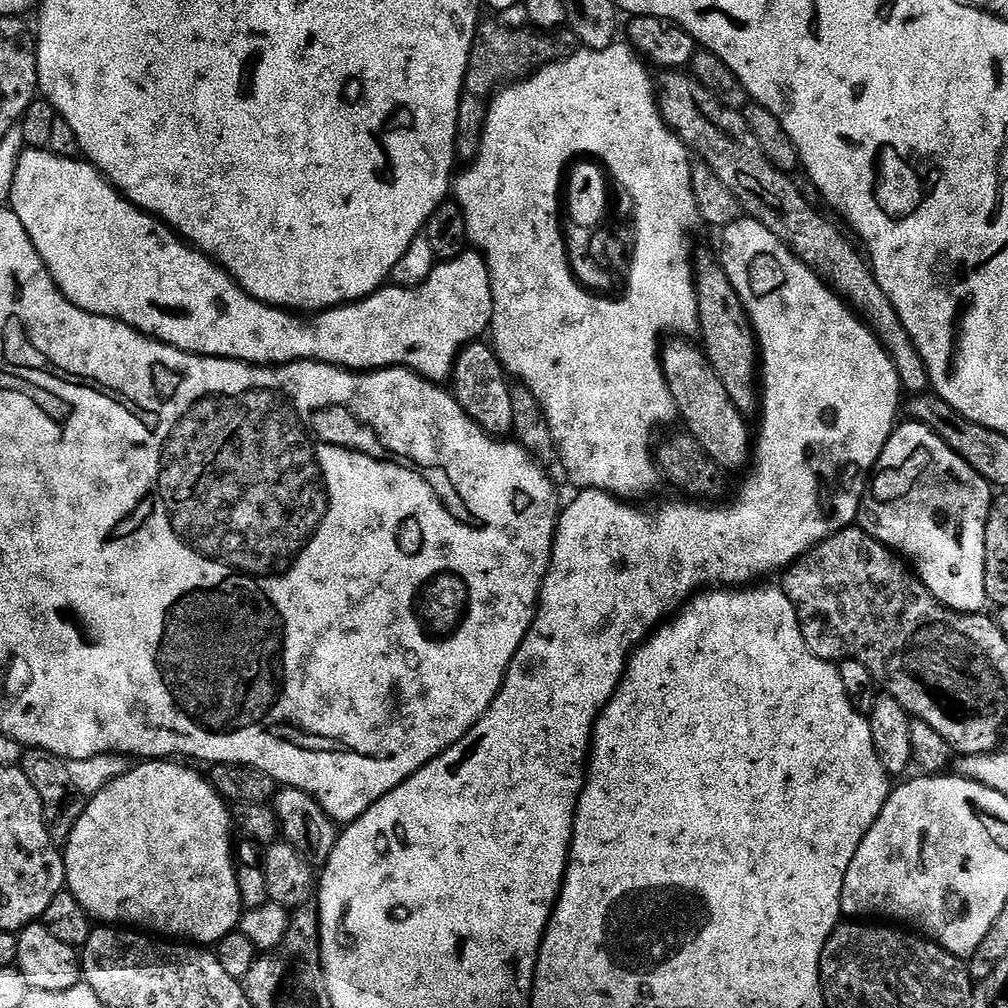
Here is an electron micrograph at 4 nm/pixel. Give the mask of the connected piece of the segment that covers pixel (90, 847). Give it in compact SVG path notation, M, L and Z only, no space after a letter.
M152 758L129 767L122 778L110 782L98 794L94 794L84 806L82 818L74 826L68 843L63 845L64 875L67 891L87 910L93 921L103 922L108 926L127 926L132 930L143 930L160 938L179 938L197 946L215 946L226 934L237 931L242 915L242 905L238 894L238 878L234 863L234 820L230 815L229 805L224 797L214 790L211 779L207 775L199 776L192 767L184 762L173 762L168 758Z

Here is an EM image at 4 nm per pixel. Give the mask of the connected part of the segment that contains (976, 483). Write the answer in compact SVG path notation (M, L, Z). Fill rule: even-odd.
M901 423L886 442L864 494L859 527L878 542L899 554L914 569L920 580L934 594L938 603L955 612L985 611L986 594L986 530L992 516L994 489L987 484L938 434L924 424Z

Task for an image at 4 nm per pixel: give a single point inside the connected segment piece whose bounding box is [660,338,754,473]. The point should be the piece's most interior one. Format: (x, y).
(701, 400)

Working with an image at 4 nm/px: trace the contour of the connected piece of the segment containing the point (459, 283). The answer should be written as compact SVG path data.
M25 150L20 155L18 170L14 170L14 186L10 197L10 207L18 214L18 222L26 226L26 234L30 234L30 242L34 242L34 250L42 258L50 278L62 290L62 294L74 306L86 310L90 314L98 314L106 318L114 318L126 326L136 329L143 336L150 336L153 340L160 340L163 344L174 346L183 352L189 352L195 356L216 356L220 360L240 360L244 364L257 366L279 366L282 364L297 364L300 360L314 360L317 364L332 364L336 368L346 368L349 372L374 372L378 368L411 368L419 376L425 376L433 382L444 382L452 375L452 367L458 358L458 354L467 344L479 341L480 336L489 331L492 326L492 287L490 286L490 270L487 259L475 250L466 250L457 260L445 260L437 263L436 268L416 288L397 288L385 286L380 291L368 296L365 300L356 300L352 304L341 304L338 308L327 308L324 312L312 315L297 314L292 310L274 308L271 304L263 304L240 289L239 284L220 267L216 261L205 256L203 252L193 248L187 240L181 240L173 228L169 228L164 221L149 212L144 212L138 206L134 206L126 199L106 177L92 164L77 158L67 160L61 156L55 156L47 150Z

